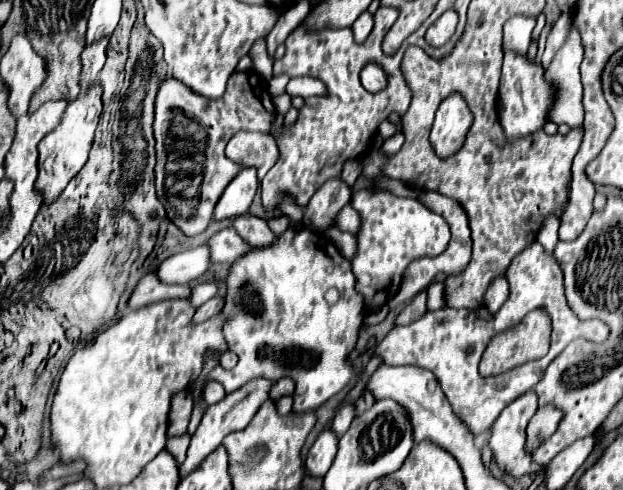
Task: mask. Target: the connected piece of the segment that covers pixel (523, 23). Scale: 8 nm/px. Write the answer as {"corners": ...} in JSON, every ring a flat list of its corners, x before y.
{"corners":[[513,16,511,20,507,20,503,26,503,50,527,54,533,28,535,28,535,18]]}

